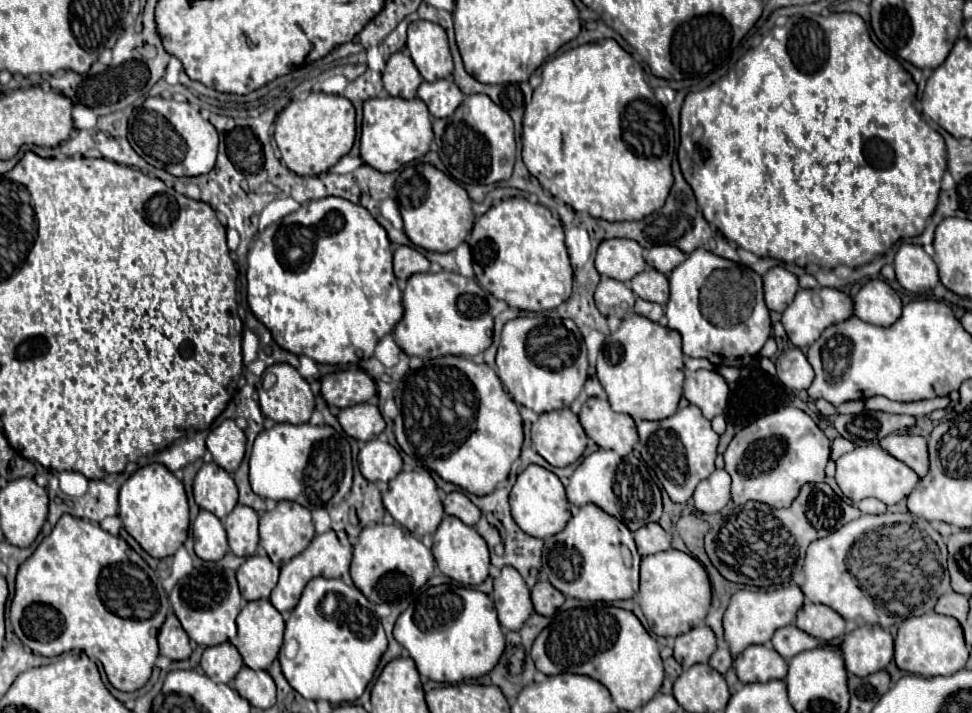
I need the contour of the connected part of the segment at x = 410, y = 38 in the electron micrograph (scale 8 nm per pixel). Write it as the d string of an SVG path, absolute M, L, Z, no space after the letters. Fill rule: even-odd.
M413 21L407 29L407 49L425 81L431 83L451 77L453 57L445 29L437 23Z

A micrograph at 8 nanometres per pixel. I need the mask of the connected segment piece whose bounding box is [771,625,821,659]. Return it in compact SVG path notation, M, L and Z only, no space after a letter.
M795 625L789 627L781 627L775 631L773 639L773 649L783 657L783 659L791 659L793 655L813 649L813 647L821 647L821 643L813 637L809 637L807 633L803 633L801 629L797 629Z

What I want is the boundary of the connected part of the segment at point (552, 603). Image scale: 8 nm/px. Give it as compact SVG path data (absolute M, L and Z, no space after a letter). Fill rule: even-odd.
M539 581L531 589L531 601L533 601L535 613L543 617L551 617L563 605L565 597L549 581Z

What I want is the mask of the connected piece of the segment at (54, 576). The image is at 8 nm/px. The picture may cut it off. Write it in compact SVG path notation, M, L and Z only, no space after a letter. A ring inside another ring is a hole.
M63 515L55 529L51 531L51 535L47 535L41 545L35 549L35 553L19 567L17 571L17 589L15 589L15 597L11 601L11 607L9 607L9 619L11 619L11 625L15 629L15 635L21 639L23 645L31 647L33 653L39 653L43 657L55 657L55 655L61 655L65 651L73 651L73 649L79 649L87 655L95 653L95 659L99 659L103 663L103 669L107 673L107 679L109 683L119 689L119 691L137 691L141 689L149 677L151 677L151 669L155 665L155 659L159 655L159 649L157 649L157 633L167 617L167 611L169 611L169 599L167 599L167 593L163 591L155 571L121 539L121 537L113 537L111 533L103 531L99 525L95 523L89 523L89 521L83 521L83 519L77 519L77 517L71 517L71 515Z

